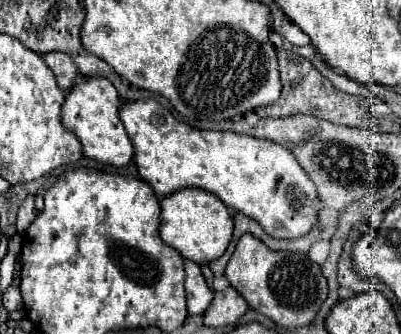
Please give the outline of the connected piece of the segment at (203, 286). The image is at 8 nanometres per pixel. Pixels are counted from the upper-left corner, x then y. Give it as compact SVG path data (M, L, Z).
M185 261L185 271L187 271L187 279L185 279L187 311L189 311L189 315L203 315L207 311L209 303L213 301L215 291L207 285L205 277L201 275L201 271L195 263Z

